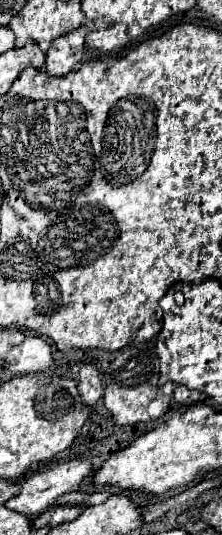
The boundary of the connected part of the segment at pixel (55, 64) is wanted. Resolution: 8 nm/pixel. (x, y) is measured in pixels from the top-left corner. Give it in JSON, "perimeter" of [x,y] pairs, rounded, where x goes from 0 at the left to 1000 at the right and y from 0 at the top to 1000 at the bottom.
{"perimeter":[[[356,49],[356,56],[311,60],[302,67],[266,67],[248,82],[212,93],[212,116],[203,116],[203,135],[221,138],[230,131],[329,131],[338,120],[365,116],[374,108],[374,90],[383,90],[383,67],[392,52]]]}

